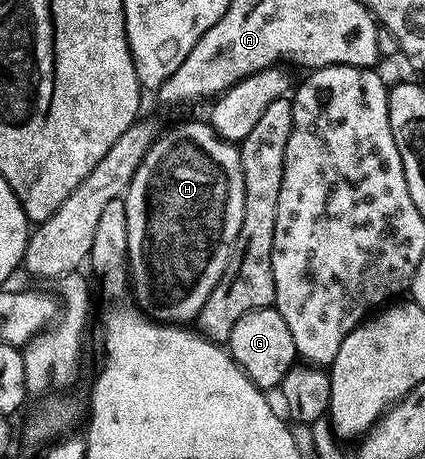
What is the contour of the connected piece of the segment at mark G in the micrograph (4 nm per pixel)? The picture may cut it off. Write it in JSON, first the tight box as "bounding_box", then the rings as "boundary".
{"bounding_box":[227,308,299,392],"boundary":[[[275,308],[247,312],[247,316],[243,316],[243,320],[239,320],[231,331],[227,349],[237,361],[237,367],[263,392],[276,391],[283,376],[287,376],[299,358],[295,340],[291,340],[291,331],[287,328],[287,320],[283,320]]]}

